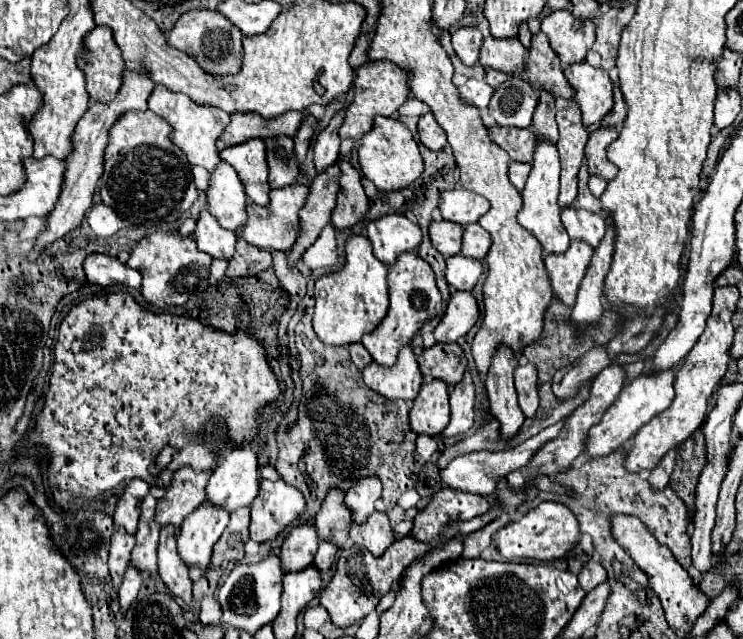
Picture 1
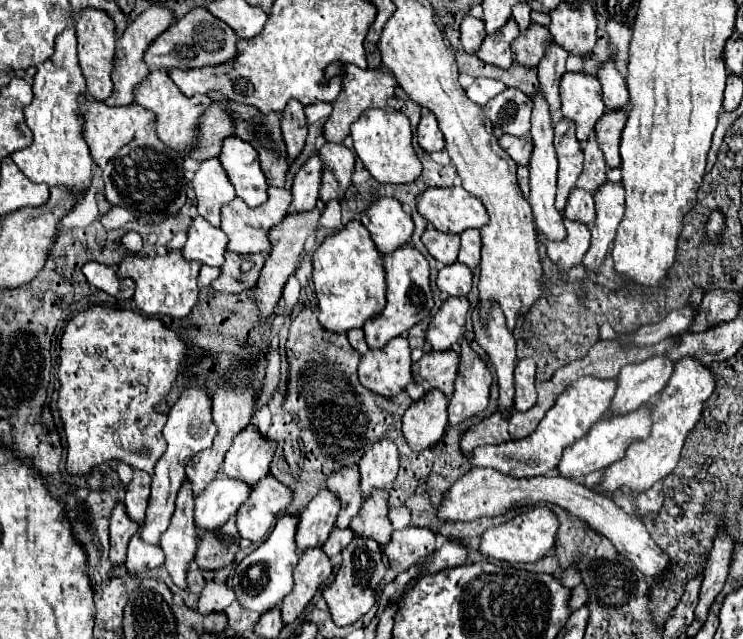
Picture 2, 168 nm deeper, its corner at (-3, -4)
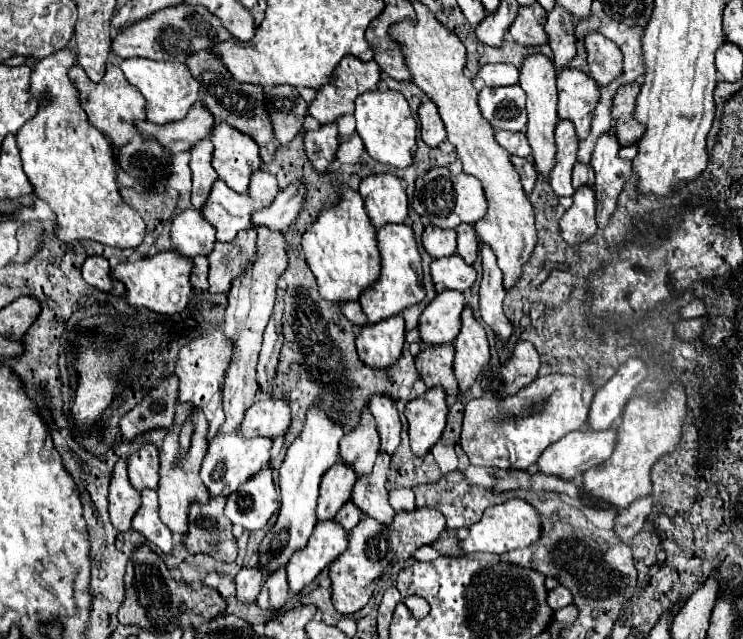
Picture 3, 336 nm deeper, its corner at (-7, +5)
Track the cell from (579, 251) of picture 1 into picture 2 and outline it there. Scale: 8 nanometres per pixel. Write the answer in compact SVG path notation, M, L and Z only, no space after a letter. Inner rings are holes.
M563 219L567 237L561 243L547 241L547 255L559 269L571 269L573 265L579 265L583 255L587 253L591 231L585 223Z

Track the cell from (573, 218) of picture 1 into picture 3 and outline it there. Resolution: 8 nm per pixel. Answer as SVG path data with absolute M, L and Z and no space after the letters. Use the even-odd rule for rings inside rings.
M575 164L573 168L573 188L577 190L579 186L591 186L593 188L595 184L595 174L591 170L591 166L585 166L585 164Z

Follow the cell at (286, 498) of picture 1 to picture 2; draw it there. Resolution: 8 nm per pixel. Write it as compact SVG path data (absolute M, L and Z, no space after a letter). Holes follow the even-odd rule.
M263 477L251 491L249 499L237 511L237 531L249 541L263 541L277 517L287 511L291 491L275 477Z

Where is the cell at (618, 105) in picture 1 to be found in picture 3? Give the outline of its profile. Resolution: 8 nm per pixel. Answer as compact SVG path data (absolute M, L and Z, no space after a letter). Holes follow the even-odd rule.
M591 32L585 38L585 48L591 66L591 76L601 86L609 86L623 74L623 54L615 42L607 40L599 32Z

